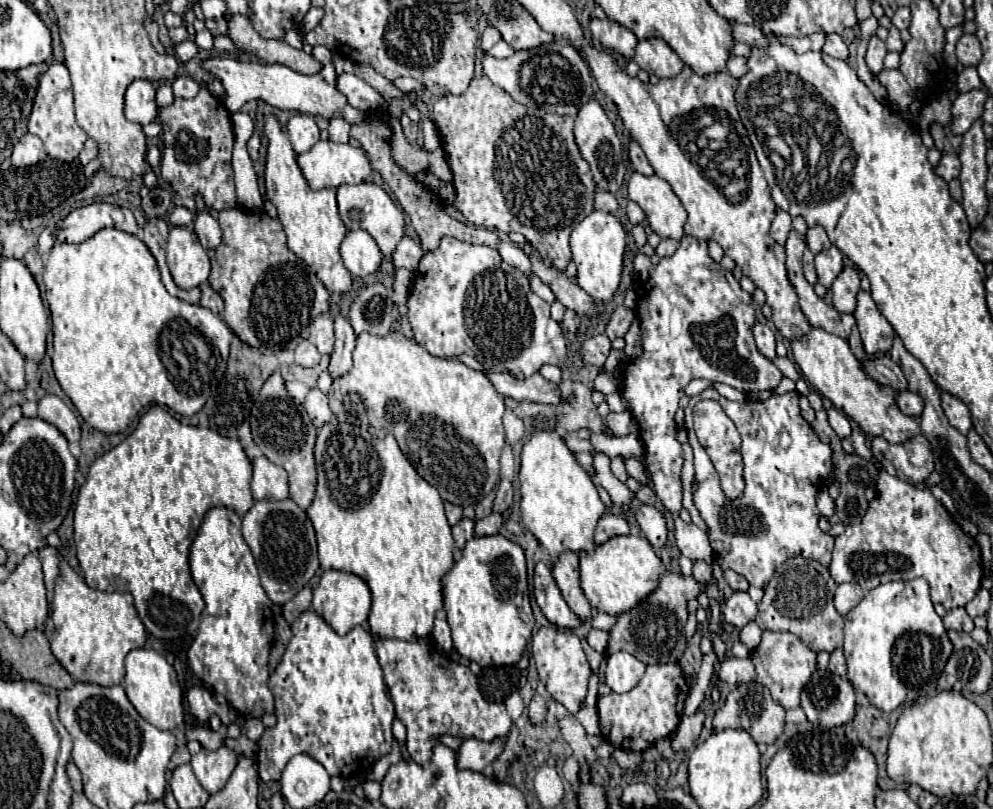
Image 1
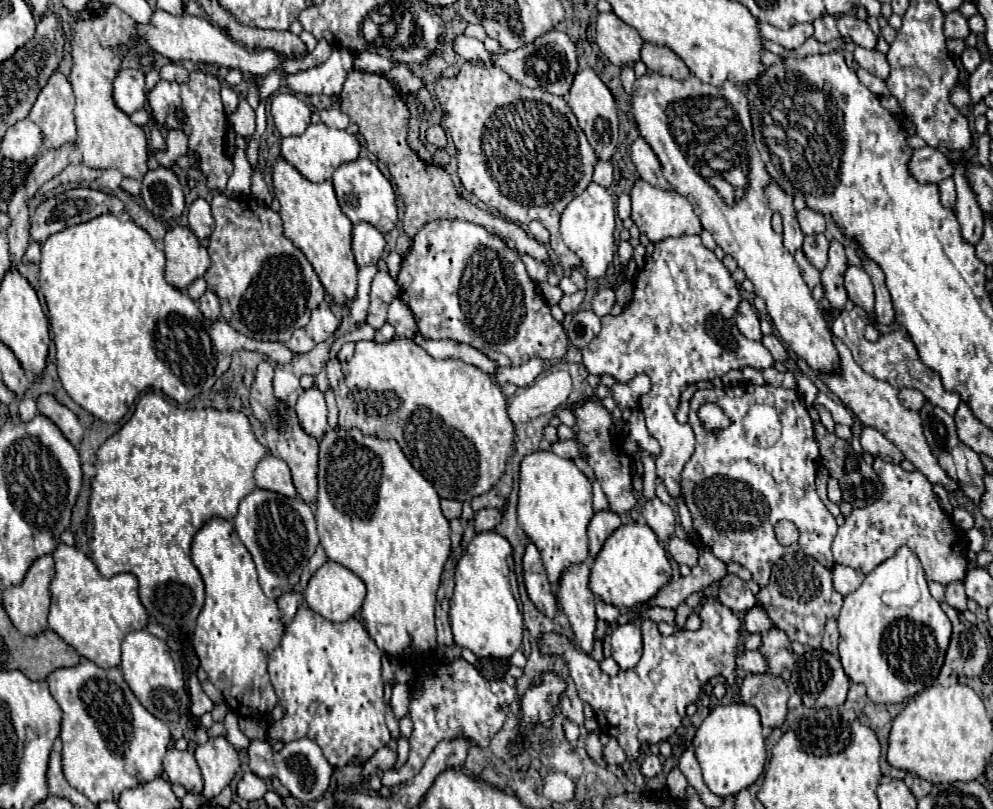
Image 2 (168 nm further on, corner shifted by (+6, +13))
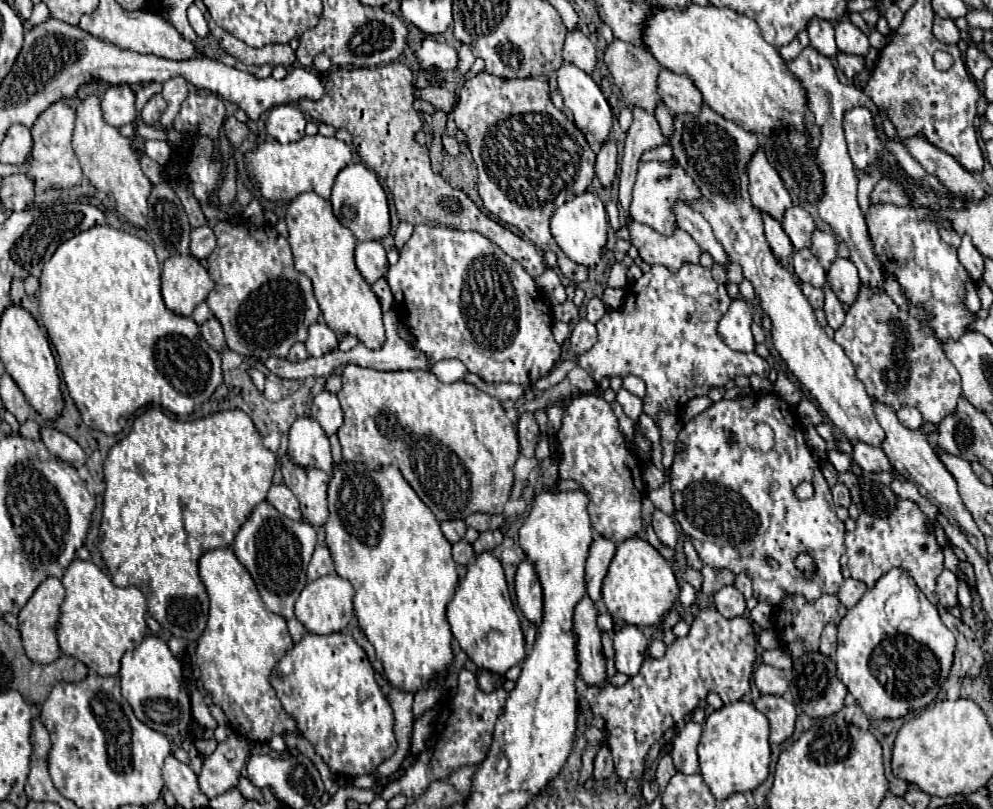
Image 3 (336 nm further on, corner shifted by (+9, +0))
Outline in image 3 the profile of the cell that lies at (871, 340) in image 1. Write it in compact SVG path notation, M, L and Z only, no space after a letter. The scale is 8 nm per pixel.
M837 257L827 273L827 281L841 303L853 305L853 301L857 301L857 289L861 289L861 279L849 259Z

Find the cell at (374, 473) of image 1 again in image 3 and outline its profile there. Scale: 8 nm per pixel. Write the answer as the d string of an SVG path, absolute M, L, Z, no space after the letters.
M341 461L333 467L333 473L329 477L329 491L327 491L327 503L329 503L329 519L325 523L325 543L331 551L333 563L335 563L335 571L339 577L347 579L349 583L353 583L355 589L355 597L353 597L353 605L355 605L355 615L359 619L359 627L363 629L365 637L371 641L371 645L375 647L377 657L383 663L387 681L403 691L419 691L423 689L429 679L435 677L435 673L445 675L447 665L453 661L453 651L451 651L451 629L445 617L445 607L447 603L453 599L455 587L457 587L457 565L451 557L451 543L445 541L441 529L439 529L439 521L435 519L433 511L417 497L417 493L411 489L411 485L403 479L401 471L397 467L385 467L385 469L369 469L365 463L353 463L353 461Z

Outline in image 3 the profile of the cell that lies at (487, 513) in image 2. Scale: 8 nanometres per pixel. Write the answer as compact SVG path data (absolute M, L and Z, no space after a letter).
M489 529L489 531L479 533L477 541L473 543L473 549L475 549L475 553L479 555L479 553L485 553L485 551L491 551L491 549L497 547L501 541L503 541L503 533L501 533L499 529L493 529L493 531Z

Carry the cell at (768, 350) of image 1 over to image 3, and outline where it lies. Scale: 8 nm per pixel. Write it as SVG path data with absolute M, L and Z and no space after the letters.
M735 299L719 321L721 339L735 351L749 353L755 349L751 335L751 311L743 299Z

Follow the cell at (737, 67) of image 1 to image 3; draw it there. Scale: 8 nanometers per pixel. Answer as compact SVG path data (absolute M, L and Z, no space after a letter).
M811 47L803 49L799 53L799 57L795 57L793 61L787 61L787 69L793 77L797 77L797 81L805 89L807 107L815 117L815 125L821 129L821 143L819 143L817 151L819 151L821 169L825 173L825 195L817 205L819 217L847 245L847 249L851 253L849 259L855 263L861 281L865 281L865 285L873 285L873 289L883 289L885 277L883 277L879 261L873 255L873 247L871 247L871 239L869 239L867 225L863 219L863 211L859 209L859 203L857 203L857 173L847 155L847 145L843 143L843 127L841 127L843 113L853 105L865 105L873 115L877 115L879 109L877 109L877 105L873 105L873 101L869 101L869 97L861 89L855 89L853 85L841 85L835 75L835 67L833 67L831 59L819 55Z

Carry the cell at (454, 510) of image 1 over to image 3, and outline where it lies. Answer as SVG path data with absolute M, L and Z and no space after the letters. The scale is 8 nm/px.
M461 519L441 521L441 531L443 531L443 535L447 537L447 541L451 541L451 543L463 539L463 537L465 537L465 529L467 529L467 525L465 525L465 521L461 521Z

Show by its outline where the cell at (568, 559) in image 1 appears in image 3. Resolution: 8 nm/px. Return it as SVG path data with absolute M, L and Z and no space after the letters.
M585 595L573 613L573 633L577 639L579 675L587 685L601 685L607 681L605 657L601 651L601 631L595 625L597 609L589 595Z

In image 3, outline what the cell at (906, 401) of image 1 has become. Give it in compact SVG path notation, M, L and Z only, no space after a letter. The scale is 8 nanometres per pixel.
M901 407L897 411L897 417L907 429L919 429L923 425L923 417L915 407Z

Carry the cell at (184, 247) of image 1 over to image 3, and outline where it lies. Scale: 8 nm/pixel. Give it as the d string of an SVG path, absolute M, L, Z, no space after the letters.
M171 255L163 263L161 293L167 309L191 315L195 305L205 301L213 289L213 279L193 255Z

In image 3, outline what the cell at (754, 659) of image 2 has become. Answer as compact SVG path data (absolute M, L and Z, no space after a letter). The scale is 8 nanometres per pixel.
M759 665L753 673L753 679L761 693L771 693L771 695L783 695L789 685L785 673L771 665Z

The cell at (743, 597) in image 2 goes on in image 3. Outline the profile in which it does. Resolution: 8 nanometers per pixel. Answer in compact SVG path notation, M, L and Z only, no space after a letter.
M727 585L723 587L721 591L717 591L713 595L715 599L715 607L717 611L727 617L727 619L733 619L733 617L741 617L745 613L745 597L739 589L735 589L733 585Z

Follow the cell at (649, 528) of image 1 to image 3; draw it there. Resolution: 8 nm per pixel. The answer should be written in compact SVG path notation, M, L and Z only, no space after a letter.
M655 511L653 513L653 521L651 521L659 541L665 545L665 547L675 547L677 541L679 541L679 535L677 535L677 527L673 523L673 519L669 515L665 515L663 511Z

